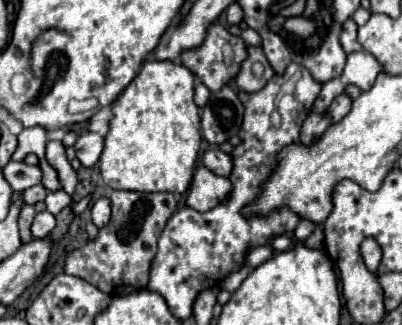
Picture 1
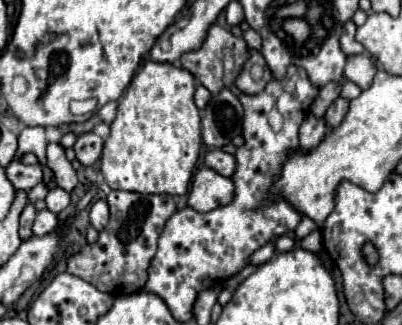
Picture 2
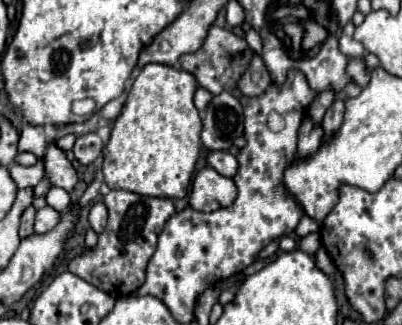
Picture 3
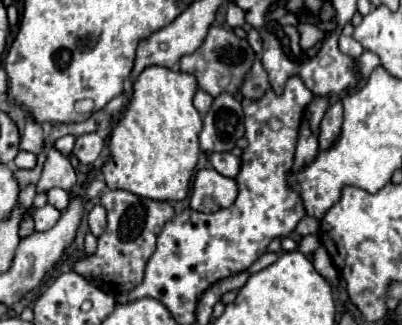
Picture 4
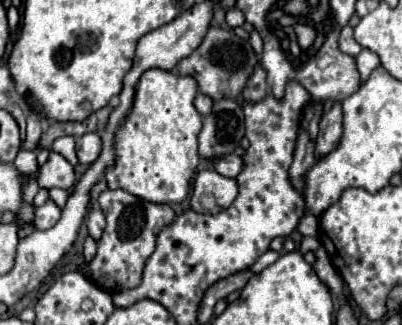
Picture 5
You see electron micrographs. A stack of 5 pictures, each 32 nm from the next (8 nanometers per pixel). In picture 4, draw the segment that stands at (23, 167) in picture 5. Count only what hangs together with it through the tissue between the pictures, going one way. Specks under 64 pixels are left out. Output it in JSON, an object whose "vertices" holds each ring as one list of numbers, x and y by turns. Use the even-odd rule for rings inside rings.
{"vertices":[[18,152,14,164,18,168,34,168,36,166,36,154,32,154,32,152]]}

